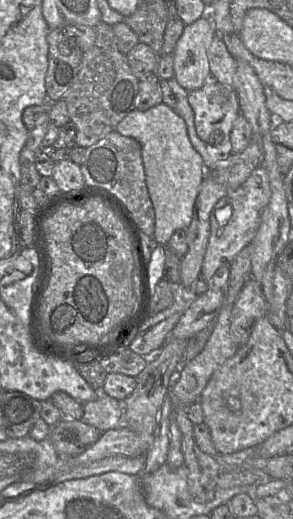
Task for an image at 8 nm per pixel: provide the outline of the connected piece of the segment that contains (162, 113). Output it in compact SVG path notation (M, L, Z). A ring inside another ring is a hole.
M162 103L146 111L134 109L119 122L116 131L122 136L135 139L141 146L146 185L155 213L153 238L159 245L165 246L175 231L187 229L192 221L194 204L205 178L206 168L203 159L189 140L185 121L173 109Z

